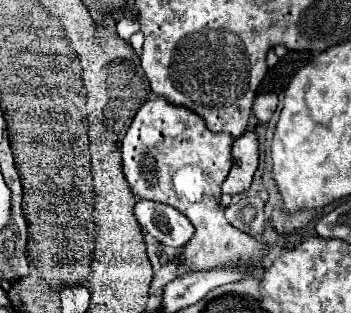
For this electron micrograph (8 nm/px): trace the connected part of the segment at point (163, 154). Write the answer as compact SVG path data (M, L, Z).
M166 97L148 99L134 115L134 119L122 139L124 177L126 177L132 193L138 199L150 199L150 201L172 205L174 209L184 213L196 227L194 237L188 241L188 245L180 253L180 261L182 261L184 269L178 275L192 273L192 271L212 271L212 269L222 269L228 265L238 267L242 271L250 271L250 277L260 279L260 275L262 275L264 259L268 255L266 243L262 243L254 237L248 237L244 231L238 231L236 227L232 227L224 217L224 207L220 207L220 195L222 195L220 185L224 183L224 179L230 171L230 165L232 165L232 143L234 143L232 135L212 133L210 129L206 129L204 119L196 117L196 113L192 113L192 109L172 105L166 101Z

